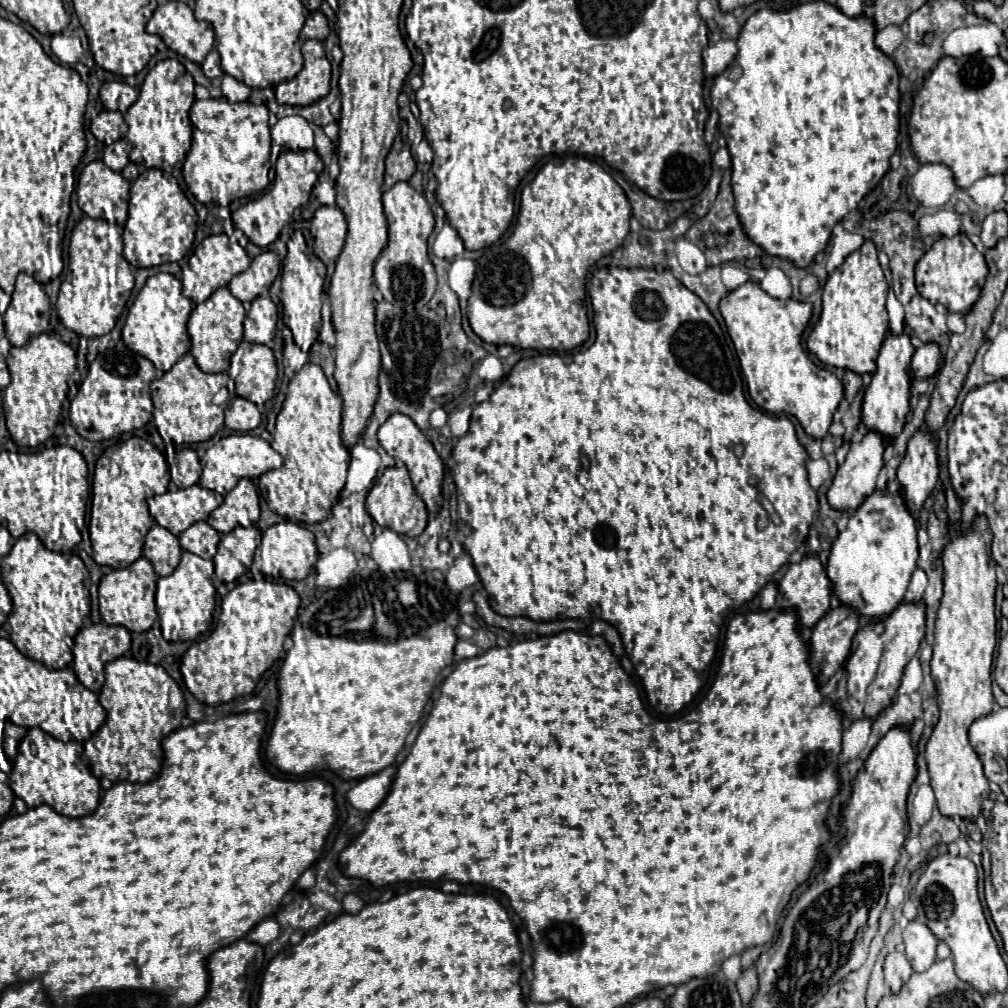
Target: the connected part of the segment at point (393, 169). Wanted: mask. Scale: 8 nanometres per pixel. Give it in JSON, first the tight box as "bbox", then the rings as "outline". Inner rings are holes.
{"bbox":[384,138,416,188],"outline":[[[400,138],[394,140],[394,146],[390,148],[386,156],[386,172],[384,172],[384,186],[390,188],[400,180],[410,180],[416,170],[416,162],[410,154],[410,146],[402,142]]]}

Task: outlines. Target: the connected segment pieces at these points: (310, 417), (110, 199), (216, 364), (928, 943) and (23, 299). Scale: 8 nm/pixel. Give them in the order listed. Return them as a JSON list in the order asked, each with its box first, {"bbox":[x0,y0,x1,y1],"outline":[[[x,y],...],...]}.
[{"bbox":[260,364,350,524],"outline":[[[304,364],[288,384],[288,394],[276,420],[272,448],[284,458],[284,466],[260,476],[266,502],[272,512],[302,524],[316,524],[330,516],[346,482],[350,452],[342,444],[342,400],[330,388],[316,364]]]},{"bbox":[76,160,130,226],"outline":[[[94,160],[84,166],[76,192],[84,214],[124,226],[128,218],[130,182],[122,174],[106,168],[102,160]]]},{"bbox":[188,286,246,372],"outline":[[[224,286],[218,288],[206,302],[198,304],[188,318],[188,334],[192,340],[192,356],[202,372],[226,372],[230,366],[230,356],[234,348],[242,342],[242,322],[246,318],[246,310],[238,298]]]},{"bbox":[902,920,938,972],"outline":[[[916,920],[908,922],[908,926],[902,932],[904,944],[906,944],[906,956],[916,972],[924,972],[932,966],[936,960],[936,944],[938,938],[926,928],[926,924],[920,924]]]},{"bbox":[4,274,50,346],"outline":[[[18,274],[12,302],[4,312],[4,328],[12,346],[46,332],[50,322],[50,300],[42,286],[28,274]]]}]

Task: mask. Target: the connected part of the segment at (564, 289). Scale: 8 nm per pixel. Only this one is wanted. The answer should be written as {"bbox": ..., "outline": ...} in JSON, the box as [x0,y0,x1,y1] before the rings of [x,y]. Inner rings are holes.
{"bbox":[468,156,632,352],"outline":[[[554,156],[538,174],[536,178],[522,190],[522,200],[520,200],[520,212],[516,218],[516,226],[510,234],[510,238],[506,242],[498,242],[494,246],[488,248],[488,252],[484,252],[478,258],[478,272],[476,272],[476,280],[472,284],[472,296],[468,300],[468,320],[472,330],[488,344],[510,344],[510,346],[518,346],[518,348],[532,348],[532,350],[553,350],[556,352],[568,352],[578,348],[580,344],[584,344],[590,335],[590,321],[588,319],[588,310],[584,304],[586,297],[586,272],[592,264],[596,264],[602,256],[614,252],[616,248],[622,246],[624,238],[630,232],[630,216],[632,216],[632,208],[630,202],[624,194],[624,190],[614,182],[614,178],[594,160],[582,158],[582,156]]]}

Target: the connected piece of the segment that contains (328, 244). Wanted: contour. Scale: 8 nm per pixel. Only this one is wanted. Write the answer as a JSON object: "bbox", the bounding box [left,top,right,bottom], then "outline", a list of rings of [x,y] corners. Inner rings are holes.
{"bbox":[310,206,346,260],"outline":[[[320,206],[312,218],[310,232],[314,236],[314,254],[318,258],[336,260],[346,238],[346,218],[338,206]]]}

